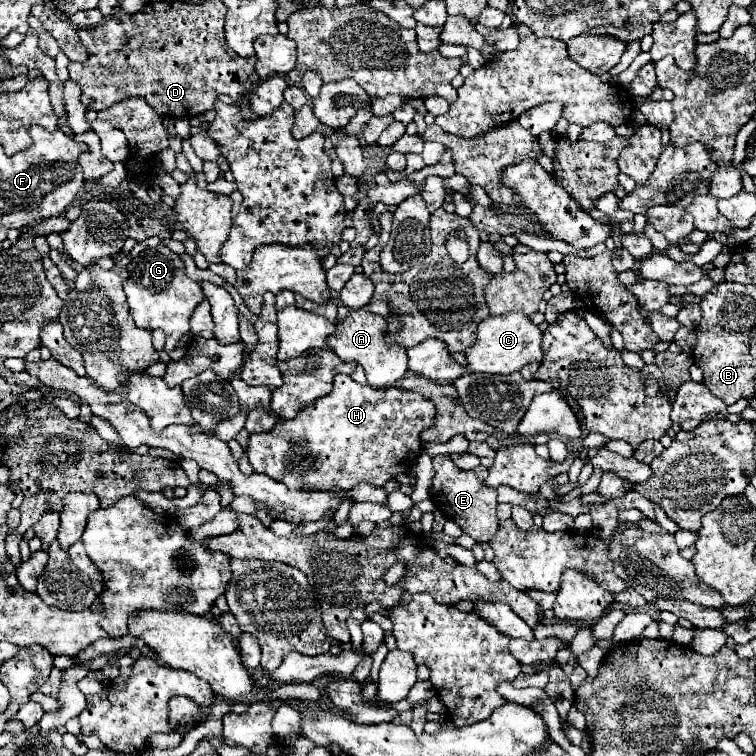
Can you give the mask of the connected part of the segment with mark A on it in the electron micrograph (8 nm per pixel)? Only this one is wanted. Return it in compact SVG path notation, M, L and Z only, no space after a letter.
M351 310L349 316L343 320L343 324L337 324L335 336L331 336L329 348L341 358L341 360L355 360L365 368L367 384L373 388L391 388L397 386L399 380L407 376L407 354L405 348L399 344L387 344L387 320L383 316L371 314L367 310Z

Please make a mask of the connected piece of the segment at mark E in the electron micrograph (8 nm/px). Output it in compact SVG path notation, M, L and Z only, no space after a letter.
M443 454L443 456L435 456L433 458L433 466L435 466L435 478L433 478L433 490L431 490L431 500L433 504L453 522L457 522L465 534L469 534L473 540L477 542L489 542L495 532L499 532L499 520L495 516L495 508L497 508L497 492L489 486L483 484L483 480L487 478L487 468L485 466L477 466L473 470L457 470L457 466L453 464L453 460Z

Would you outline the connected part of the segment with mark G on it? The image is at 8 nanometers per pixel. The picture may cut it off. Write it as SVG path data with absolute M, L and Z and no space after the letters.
M159 244L157 248L147 248L139 256L131 258L131 262L127 264L127 272L129 278L127 284L123 284L123 290L135 324L147 330L161 328L167 334L165 350L171 352L177 342L185 334L189 334L191 314L205 300L201 288L197 286L197 282L187 278L183 260L163 244Z

